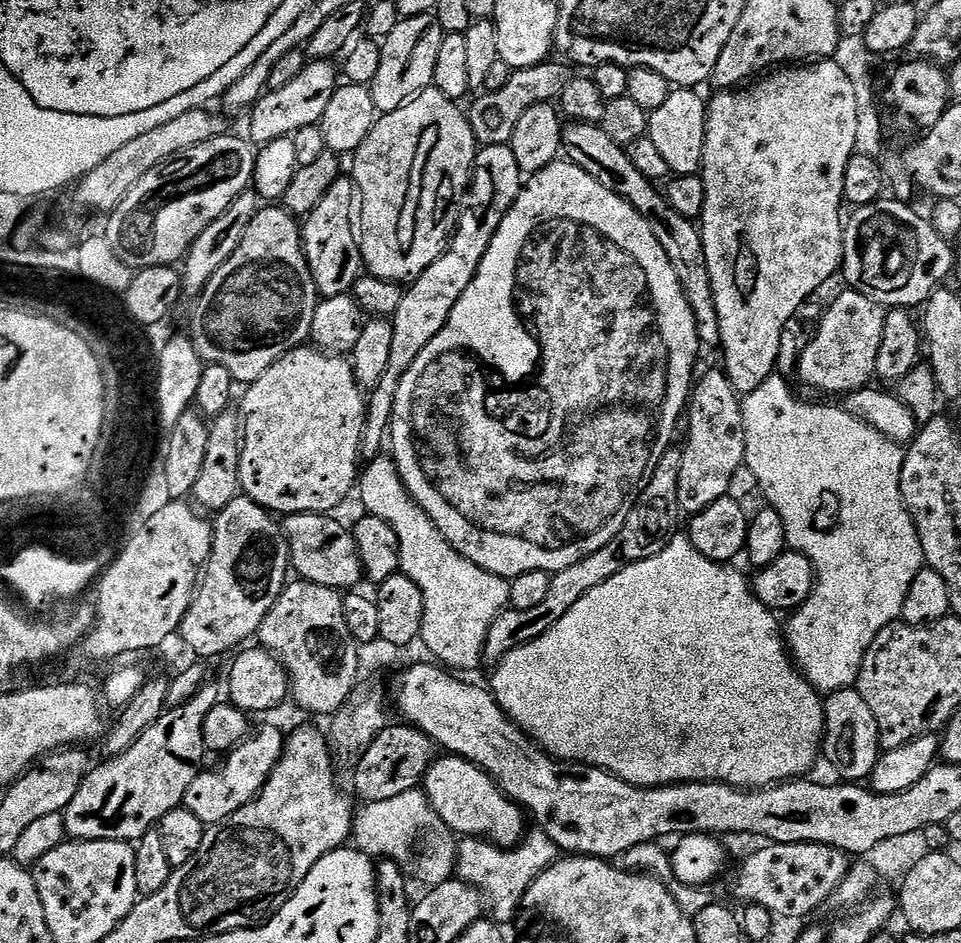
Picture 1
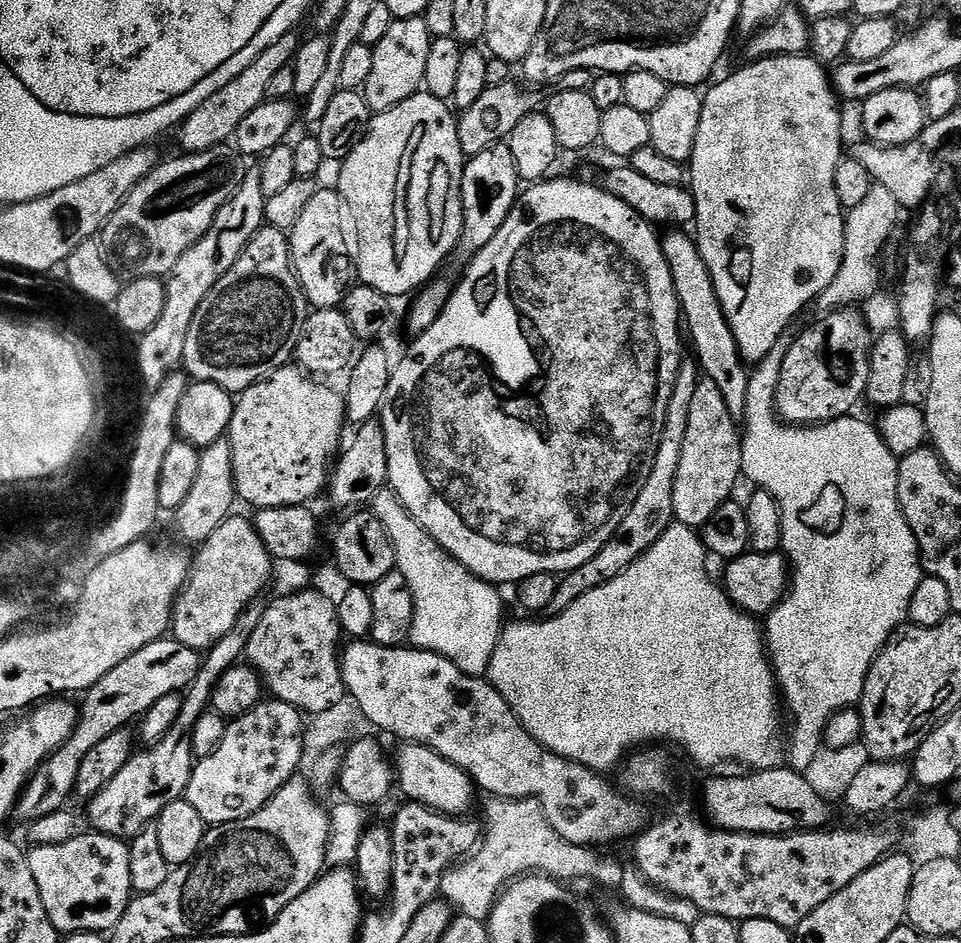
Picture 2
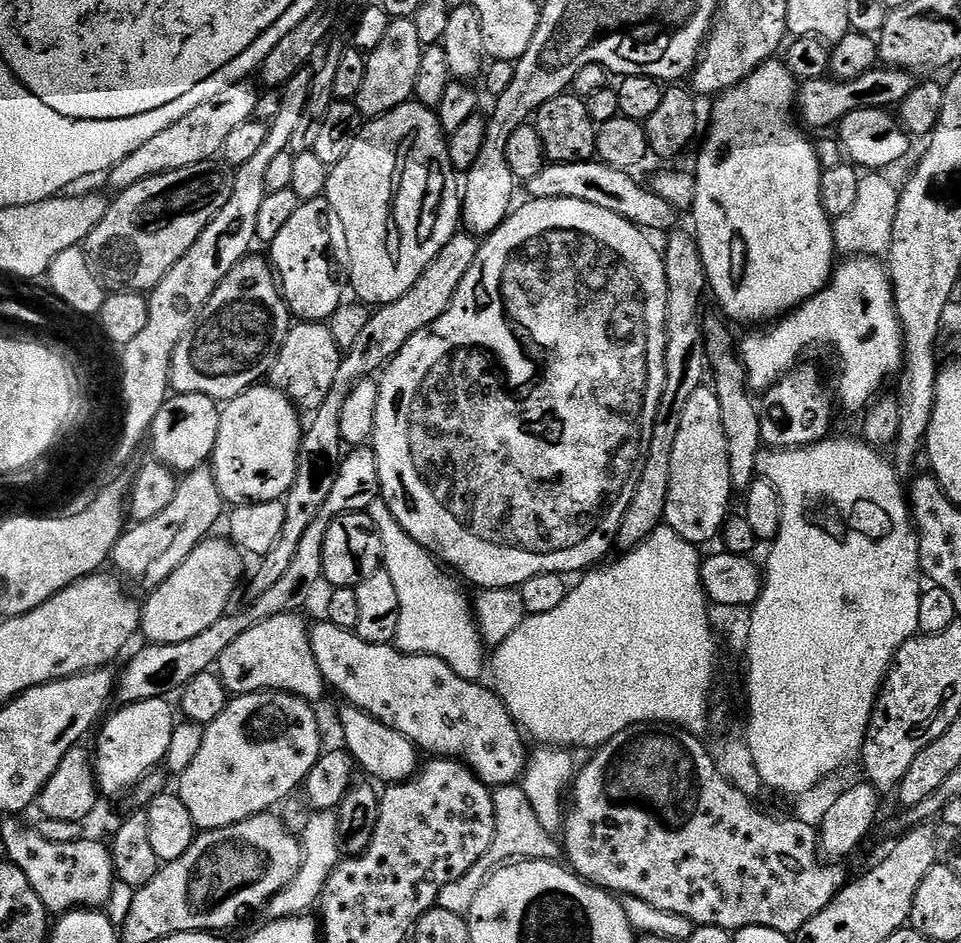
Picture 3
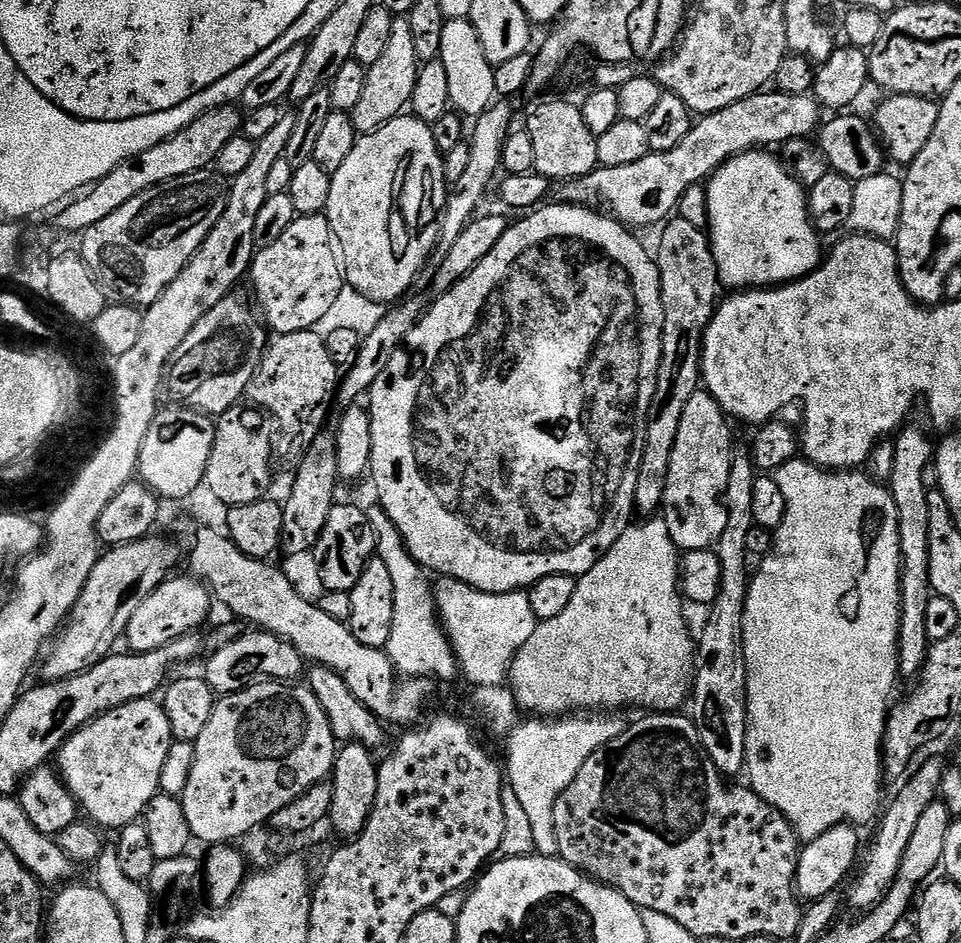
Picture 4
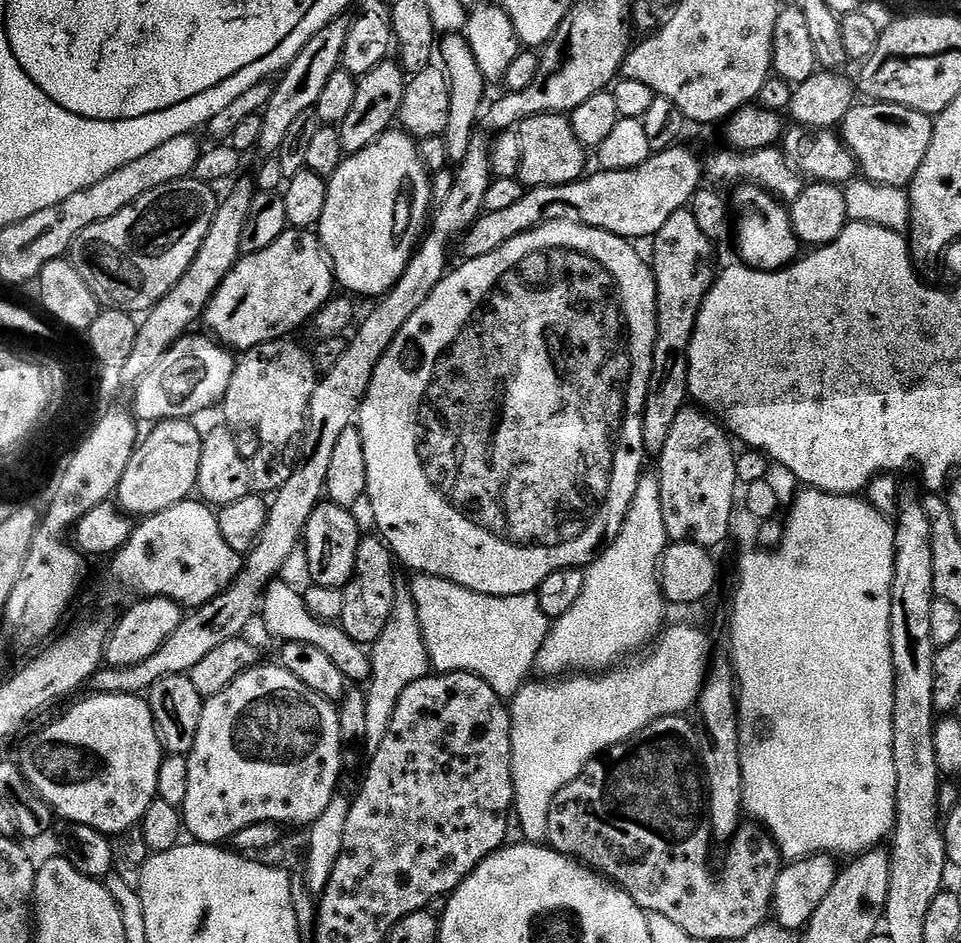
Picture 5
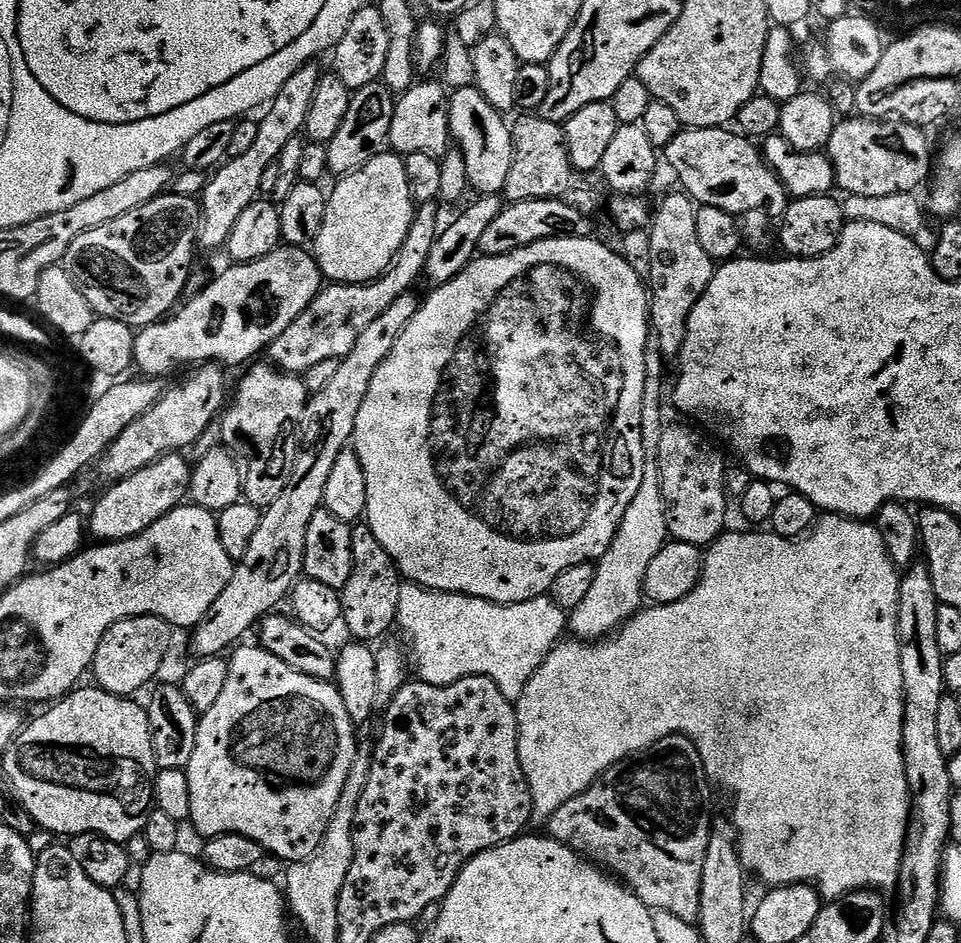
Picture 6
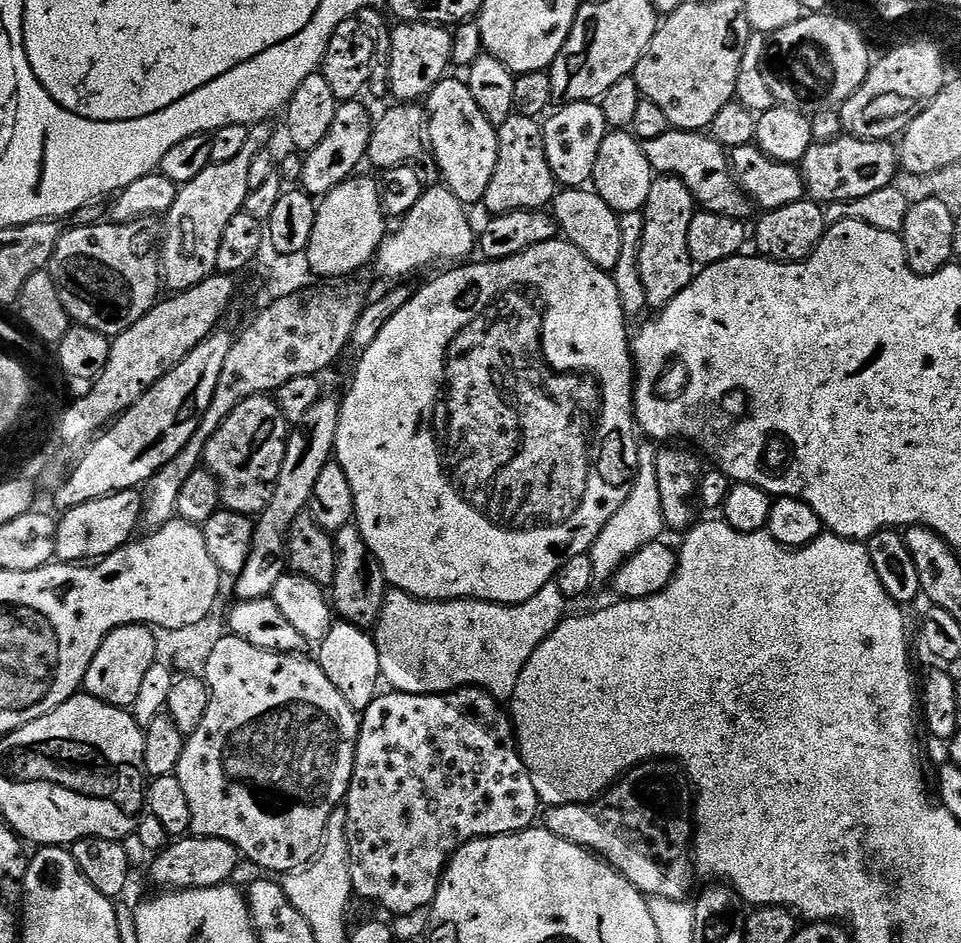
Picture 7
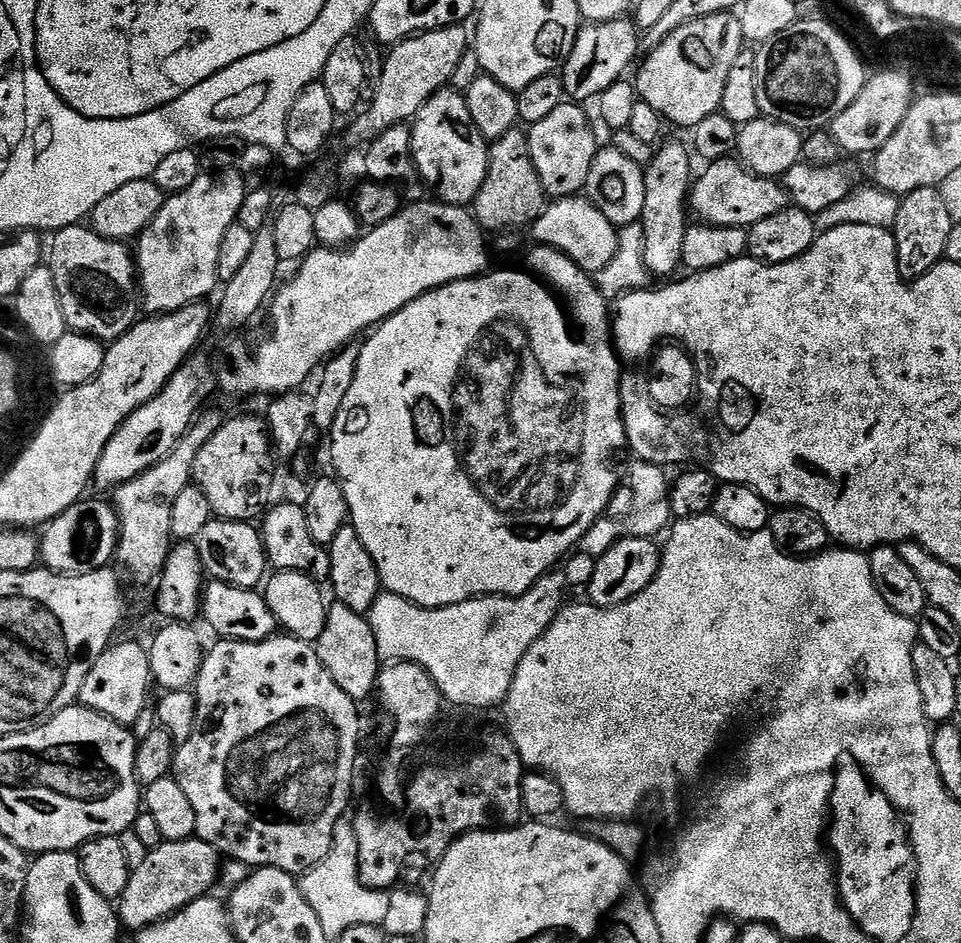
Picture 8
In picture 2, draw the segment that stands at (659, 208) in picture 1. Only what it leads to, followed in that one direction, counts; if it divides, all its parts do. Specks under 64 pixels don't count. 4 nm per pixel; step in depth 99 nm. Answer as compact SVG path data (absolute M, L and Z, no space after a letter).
M668 230L660 236L662 254L666 254L666 266L670 266L670 278L674 278L674 290L680 303L680 315L686 334L692 338L694 359L703 375L722 390L722 399L730 414L738 422L743 421L746 406L750 403L748 396L749 365L740 357L738 342L730 322L718 302L718 290L714 290L714 278L710 278L710 266L702 258L695 239L684 230Z

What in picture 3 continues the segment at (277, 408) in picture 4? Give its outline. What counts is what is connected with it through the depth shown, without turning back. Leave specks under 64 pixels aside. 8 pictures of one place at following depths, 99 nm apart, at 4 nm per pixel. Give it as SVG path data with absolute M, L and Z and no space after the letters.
M296 322L288 332L288 338L280 351L280 359L272 367L270 380L292 399L293 404L301 409L315 410L326 402L334 386L334 378L338 378L341 359L342 349L327 323Z

